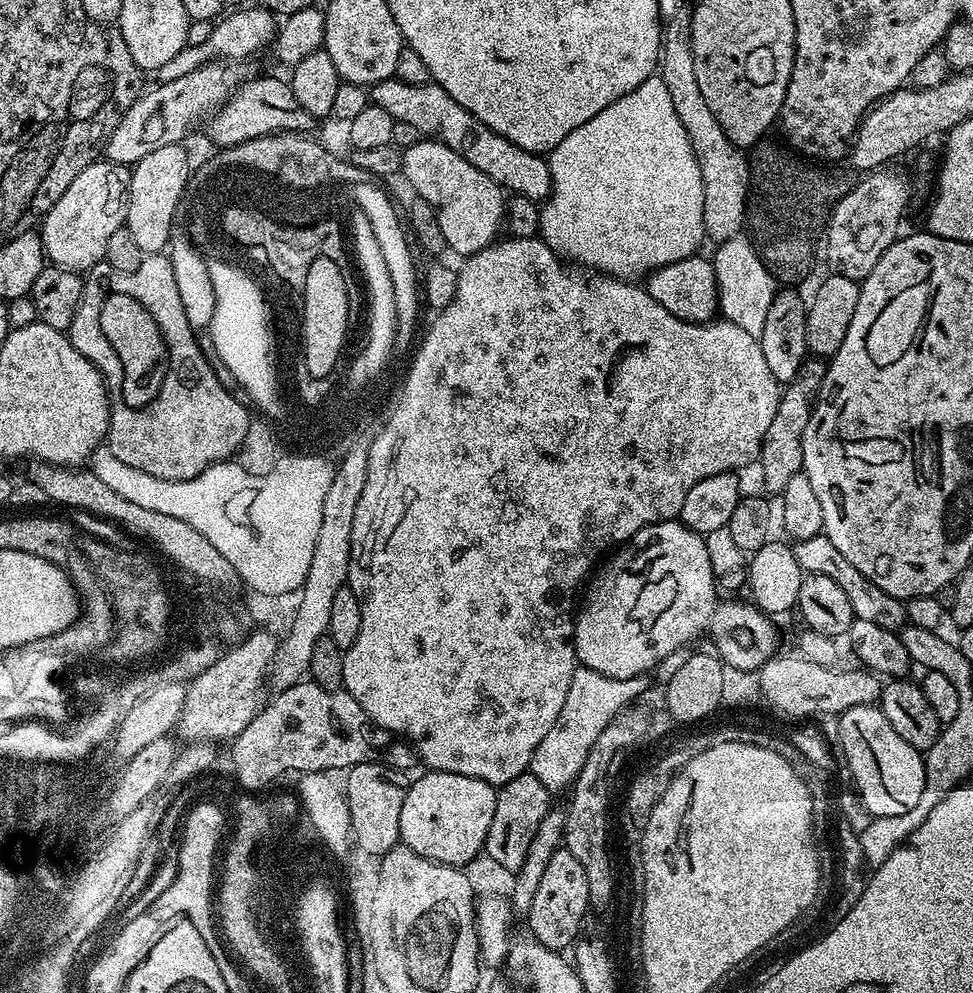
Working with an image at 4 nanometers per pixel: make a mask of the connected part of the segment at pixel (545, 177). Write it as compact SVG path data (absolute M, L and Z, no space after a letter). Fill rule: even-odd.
M393 78L383 80L370 88L371 103L382 106L392 120L406 122L420 131L421 137L437 140L442 146L450 146L454 154L462 154L470 166L482 170L486 178L517 196L524 196L533 202L543 202L548 199L552 190L552 179L548 169L547 159L541 153L522 150L522 146L514 146L502 134L494 134L490 126L478 122L470 110L458 106L442 86L434 83L410 85L407 82Z

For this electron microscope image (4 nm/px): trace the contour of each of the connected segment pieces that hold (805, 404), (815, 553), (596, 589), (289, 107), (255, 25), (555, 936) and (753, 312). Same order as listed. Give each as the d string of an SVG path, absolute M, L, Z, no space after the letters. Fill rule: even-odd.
M805 359L796 377L783 385L778 410L774 410L774 419L770 421L770 427L766 430L766 438L762 442L758 457L760 476L772 494L786 490L790 478L794 478L794 474L798 474L803 469L802 438L806 430L806 422L810 422L812 407L816 404L820 387L826 378L827 369L827 363L823 359Z
M821 534L809 540L795 541L792 549L794 558L798 558L798 566L804 573L822 574L824 577L838 582L838 586L846 593L846 598L850 601L850 610L855 619L862 622L875 622L877 626L882 626L891 632L899 632L904 627L908 618L905 601L886 594L886 590L882 590L882 586L874 586L874 582L870 582L866 578L866 574L862 574L857 568L850 566L850 562L846 562L846 558L842 558L841 552L835 548L834 542L830 542L828 536Z
M679 519L651 524L638 530L638 534L634 534L615 553L617 556L613 558L612 564L606 565L600 573L597 571L591 577L587 585L588 593L586 588L572 625L572 645L576 648L577 661L583 667L598 670L598 674L606 674L606 678L634 680L643 677L643 672L651 668L653 671L663 660L675 657L675 652L683 644L698 639L703 632L708 631L712 631L712 640L716 643L715 655L725 665L738 670L755 673L767 660L777 655L773 617L748 602L720 604L718 576L712 571L704 539L700 533L680 523Z
M260 76L257 80L245 79L228 97L228 101L221 108L215 109L212 118L208 132L217 144L216 148L220 150L263 136L308 134L318 124L317 117L311 116L309 112L302 110L302 106L298 106L298 98L294 98L291 83L287 79L279 80L276 76Z
M263 6L244 8L241 12L232 12L228 17L226 16L213 27L210 38L206 38L206 42L202 42L199 46L188 46L178 50L178 54L174 54L174 58L170 58L170 62L166 62L166 66L160 68L159 79L161 81L173 80L182 78L182 74L194 74L196 68L202 67L204 64L211 64L215 60L244 62L247 56L252 56L255 52L262 51L267 44L269 47L273 43L278 20L267 8Z
M557 848L546 865L538 882L538 891L526 913L528 928L532 931L529 932L531 939L558 953L563 953L564 948L571 949L581 939L580 927L584 924L584 915L590 912L589 898L590 885L586 883L586 870L582 870L582 862L578 862L568 848Z
M747 235L721 240L715 248L716 253L711 253L710 259L714 266L714 278L718 282L719 315L746 330L746 334L759 338L766 327L766 313L770 311L770 302L774 302L776 297L778 281Z

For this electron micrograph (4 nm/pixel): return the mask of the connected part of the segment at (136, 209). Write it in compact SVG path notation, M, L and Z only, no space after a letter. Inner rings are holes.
M183 143L161 146L158 150L146 154L131 169L132 177L128 183L128 219L126 227L130 238L146 254L160 254L169 247L177 223L176 211L189 190L190 167L188 152Z

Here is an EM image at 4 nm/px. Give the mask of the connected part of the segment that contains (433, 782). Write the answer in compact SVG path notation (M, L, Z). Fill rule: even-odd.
M431 770L423 774L407 785L404 794L400 823L403 847L439 864L468 866L476 855L481 855L490 818L494 818L497 789L485 780L462 774Z

